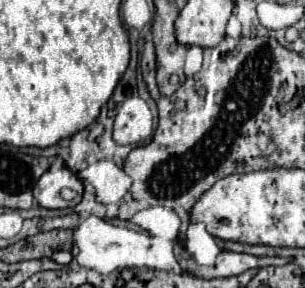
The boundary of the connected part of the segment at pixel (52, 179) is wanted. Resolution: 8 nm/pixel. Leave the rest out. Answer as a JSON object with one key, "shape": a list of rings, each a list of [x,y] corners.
{"shape":[[[58,168],[58,170],[48,170],[40,176],[40,180],[36,182],[32,194],[34,200],[42,206],[42,208],[52,208],[52,210],[60,210],[60,208],[68,208],[74,206],[76,202],[64,202],[60,198],[60,190],[62,188],[70,188],[74,190],[78,196],[82,196],[82,182],[80,178],[70,172],[68,168]]]}

